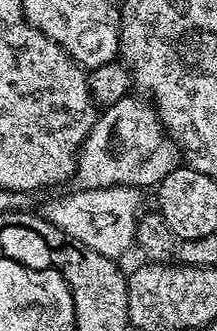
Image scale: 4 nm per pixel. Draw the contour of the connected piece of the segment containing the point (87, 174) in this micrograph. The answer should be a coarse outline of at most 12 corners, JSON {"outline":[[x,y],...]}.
{"outline":[[138,95],[105,106],[78,189],[157,187],[180,150]]}

